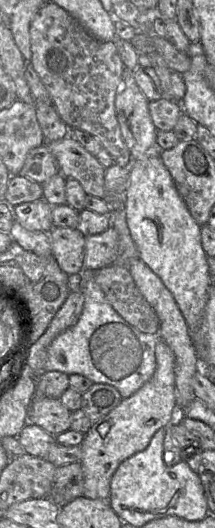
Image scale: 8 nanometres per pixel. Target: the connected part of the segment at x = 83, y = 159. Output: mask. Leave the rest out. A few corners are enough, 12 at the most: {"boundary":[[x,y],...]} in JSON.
{"boundary":[[73,137],[45,144],[63,176],[86,194],[125,209],[105,188],[106,168]]}

